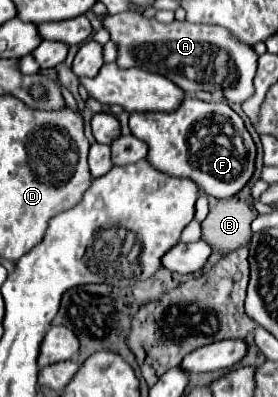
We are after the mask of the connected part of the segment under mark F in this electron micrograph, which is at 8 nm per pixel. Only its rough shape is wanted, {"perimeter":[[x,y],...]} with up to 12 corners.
{"perimeter":[[227,103],[131,113],[147,161],[227,199],[255,143]]}

